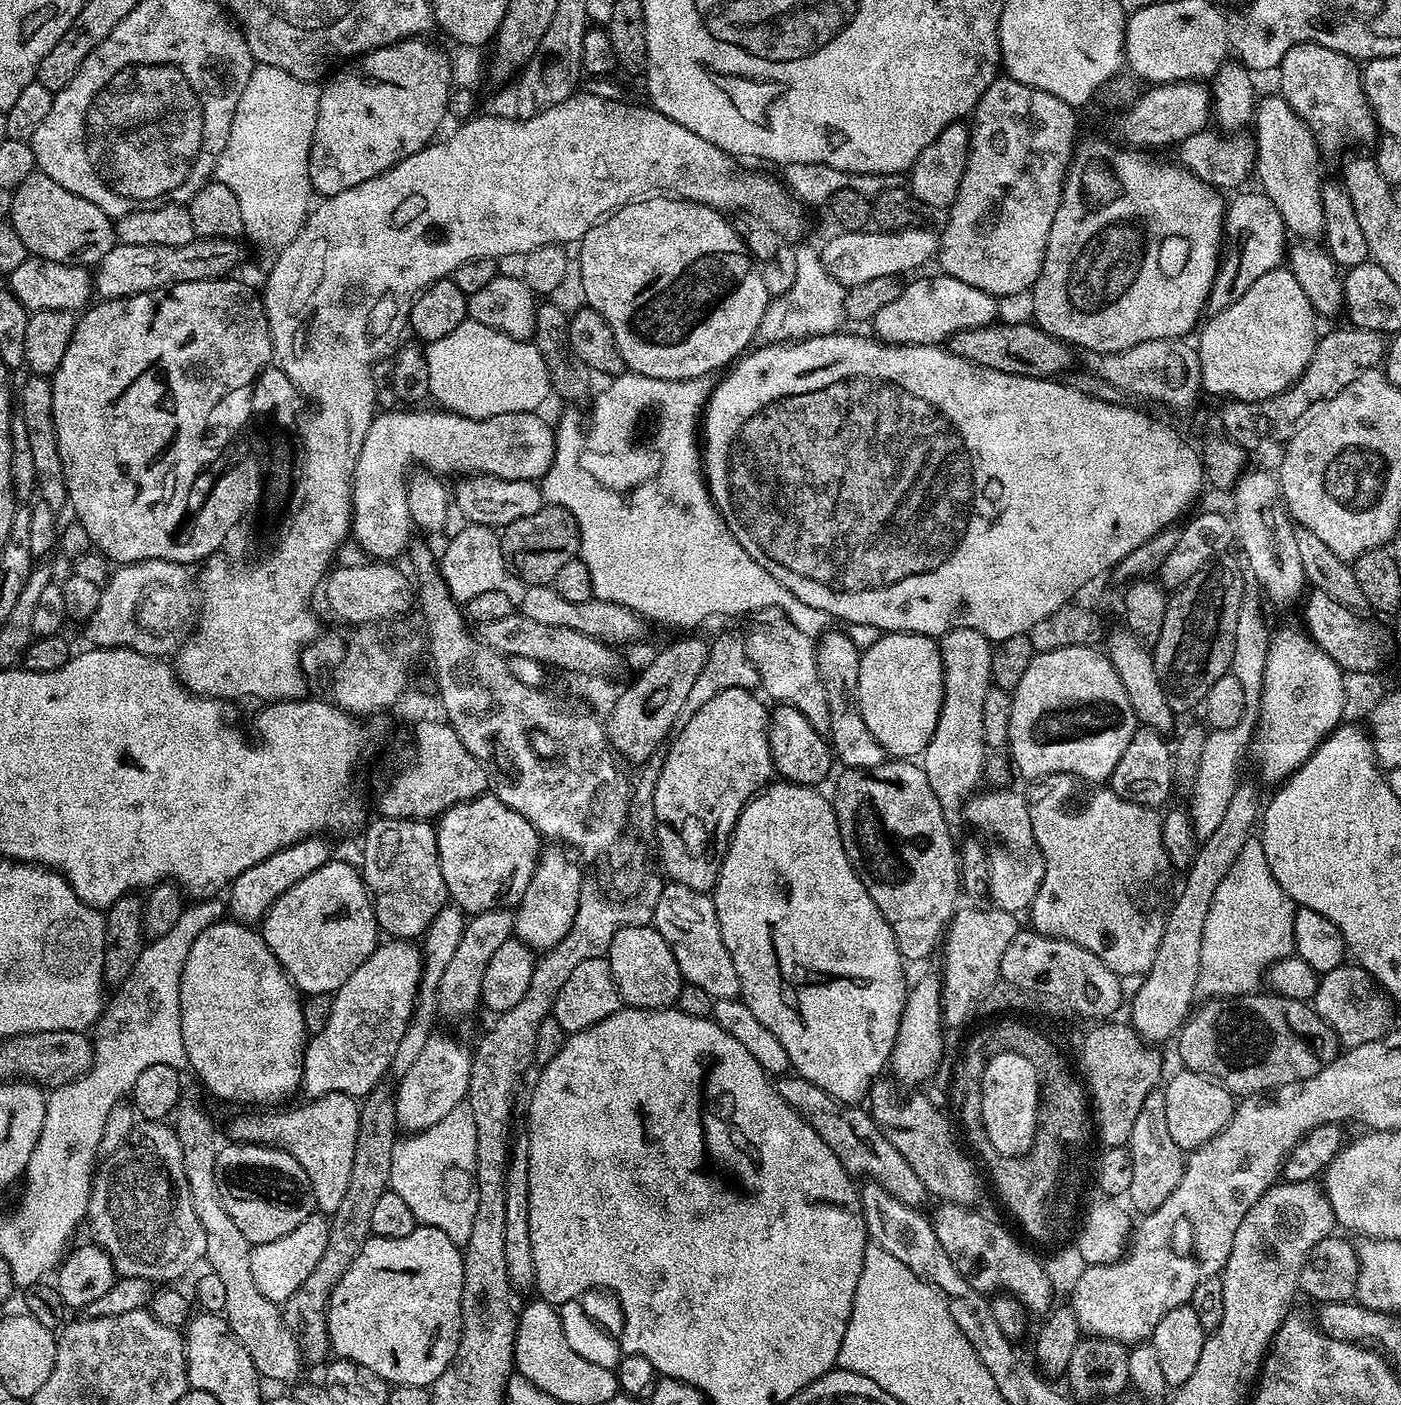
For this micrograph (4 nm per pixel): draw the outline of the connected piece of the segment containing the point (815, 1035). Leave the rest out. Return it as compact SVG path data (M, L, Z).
M791 782L776 783L769 783L763 790L757 792L742 810L732 831L732 837L728 840L728 849L716 879L716 886L710 895L718 914L722 942L726 942L726 950L730 950L734 970L738 970L740 996L746 1006L754 1012L758 1022L762 1022L762 1025L774 1034L774 1038L778 1038L778 1042L789 1055L789 1062L795 1075L814 1082L814 1086L822 1086L826 1094L830 1094L842 1104L856 1104L863 1101L872 1091L873 1084L883 1073L880 1071L883 1068L885 1071L886 1065L892 1059L892 1047L898 1034L898 1020L902 1018L902 1010L910 987L910 980L904 977L906 961L898 950L896 939L886 918L882 918L882 910L874 906L874 898L870 898L866 886L862 886L858 874L852 869L831 799L825 793L823 796L820 793L821 789L816 786Z

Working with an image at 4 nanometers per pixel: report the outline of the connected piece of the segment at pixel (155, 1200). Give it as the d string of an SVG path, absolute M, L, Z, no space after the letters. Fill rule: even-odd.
M140 1122L137 1125L128 1141L118 1145L105 1160L103 1157L95 1169L86 1228L92 1231L94 1243L106 1250L112 1259L117 1277L176 1282L172 1280L186 1275L191 1264L201 1263L206 1254L206 1234L190 1202L190 1186L186 1186L186 1170L182 1170L182 1146L175 1131L164 1122Z

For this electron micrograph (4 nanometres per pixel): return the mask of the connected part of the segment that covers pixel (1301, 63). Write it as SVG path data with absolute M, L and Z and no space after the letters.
M1295 44L1286 50L1278 75L1279 95L1315 132L1321 149L1340 148L1351 136L1371 141L1377 135L1378 125L1364 93L1361 69L1346 54L1317 44Z

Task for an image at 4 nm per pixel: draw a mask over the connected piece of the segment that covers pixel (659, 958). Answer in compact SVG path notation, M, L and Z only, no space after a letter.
M629 924L614 938L606 957L621 1001L630 1008L670 1008L675 1005L682 977L674 954L655 926L630 926Z

